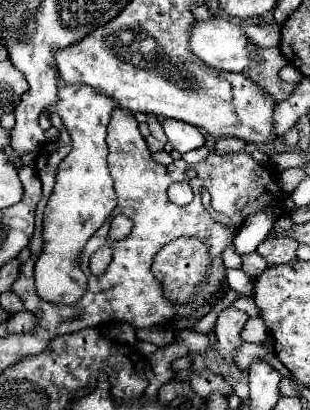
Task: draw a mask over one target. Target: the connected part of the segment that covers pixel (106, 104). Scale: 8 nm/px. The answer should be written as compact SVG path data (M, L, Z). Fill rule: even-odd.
M57 77L57 87L59 87L59 98L49 111L57 113L61 117L70 134L72 150L59 165L55 177L55 189L45 207L45 231L43 231L45 249L35 265L35 287L37 287L37 293L41 295L41 299L51 301L51 303L69 305L69 303L79 301L87 287L87 279L85 279L83 271L79 269L79 255L81 255L87 239L101 227L101 223L105 223L105 219L113 213L113 207L117 205L117 195L113 191L113 179L107 169L107 143L105 143L111 111L117 107L117 103L113 103L113 99L109 99L107 95L93 91L93 87L89 87L89 85L69 87L69 83L61 81L59 77Z

